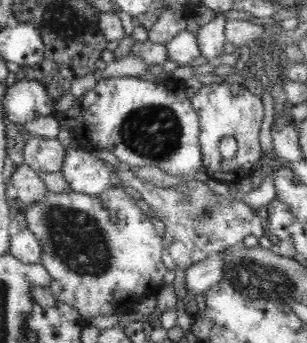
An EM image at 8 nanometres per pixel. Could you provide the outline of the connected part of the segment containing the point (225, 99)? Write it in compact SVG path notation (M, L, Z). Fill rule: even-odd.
M212 80L202 85L190 98L192 109L198 113L200 121L199 142L202 151L203 168L210 179L227 184L241 182L252 173L253 165L261 158L260 128L263 108L258 96L248 91L245 83L230 84ZM232 136L238 144L236 156L224 160L220 154L219 143L222 138Z

